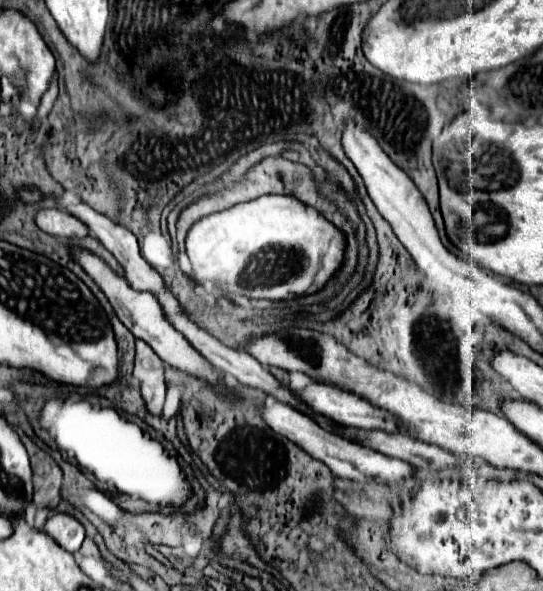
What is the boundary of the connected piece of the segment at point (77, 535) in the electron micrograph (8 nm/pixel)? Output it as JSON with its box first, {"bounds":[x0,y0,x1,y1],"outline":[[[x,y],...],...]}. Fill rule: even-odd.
{"bounds":[45,514,85,554],"outline":[[[55,514],[55,516],[51,516],[51,518],[47,520],[47,524],[45,524],[45,532],[47,532],[61,548],[65,548],[65,550],[71,552],[71,554],[75,554],[75,552],[81,548],[83,540],[85,540],[85,530],[83,530],[83,526],[81,526],[75,518],[71,518],[71,516],[67,516],[67,514]]]}

